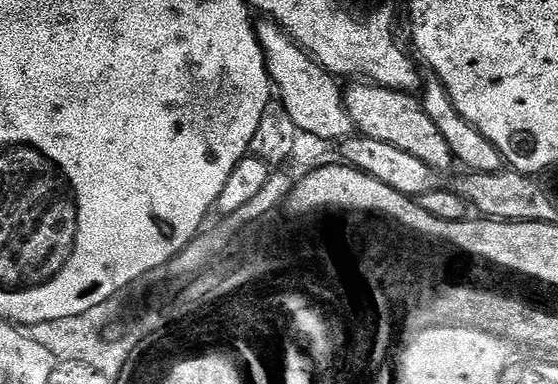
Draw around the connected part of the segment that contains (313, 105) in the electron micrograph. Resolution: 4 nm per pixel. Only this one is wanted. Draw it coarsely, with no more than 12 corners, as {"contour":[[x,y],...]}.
{"contour":[[272,20],[255,26],[302,135],[354,137],[338,79]]}

